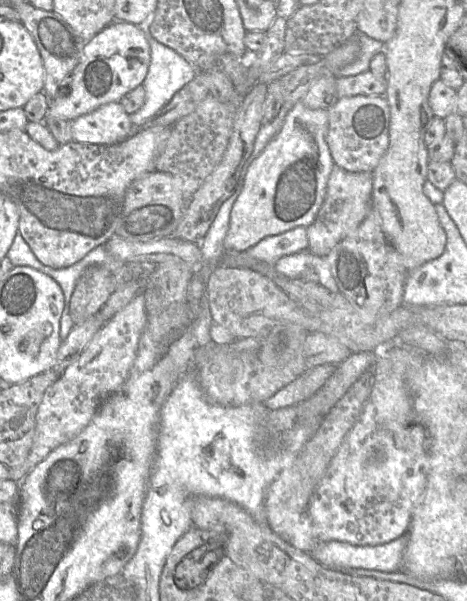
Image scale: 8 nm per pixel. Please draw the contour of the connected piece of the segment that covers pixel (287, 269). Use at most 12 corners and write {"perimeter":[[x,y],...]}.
{"perimeter":[[304,250],[281,257],[279,273],[298,278],[305,270],[317,274],[318,283],[340,292],[326,257]]}

